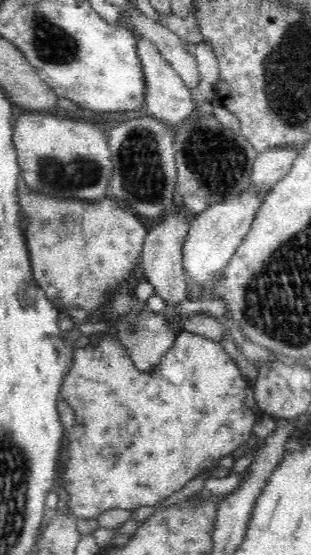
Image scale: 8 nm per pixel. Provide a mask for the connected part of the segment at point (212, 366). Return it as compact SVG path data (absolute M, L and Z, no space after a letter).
M185 330L184 333L180 333L175 339L174 345L162 358L160 365L156 369L152 369L152 372L137 370L123 345L116 341L115 336L111 333L104 341L100 341L92 349L92 355L90 355L90 347L86 347L86 349L78 348L78 351L73 353L71 366L61 385L62 397L76 411L76 425L74 425L74 429L68 435L68 439L70 439L70 461L68 461L68 467L66 467L64 477L62 477L64 479L64 489L70 495L72 511L80 519L94 519L109 509L135 510L137 507L156 505L156 503L160 503L166 497L170 497L185 485L188 485L192 478L210 471L217 465L220 458L230 455L238 447L246 445L246 443L252 443L252 427L254 427L254 424L263 413L257 407L255 397L252 397L252 392L246 393L246 389L249 388L250 385L246 387L246 378L240 372L238 364L226 352L224 347L213 339L207 341L203 337L196 337L195 332L192 331L188 332Z

